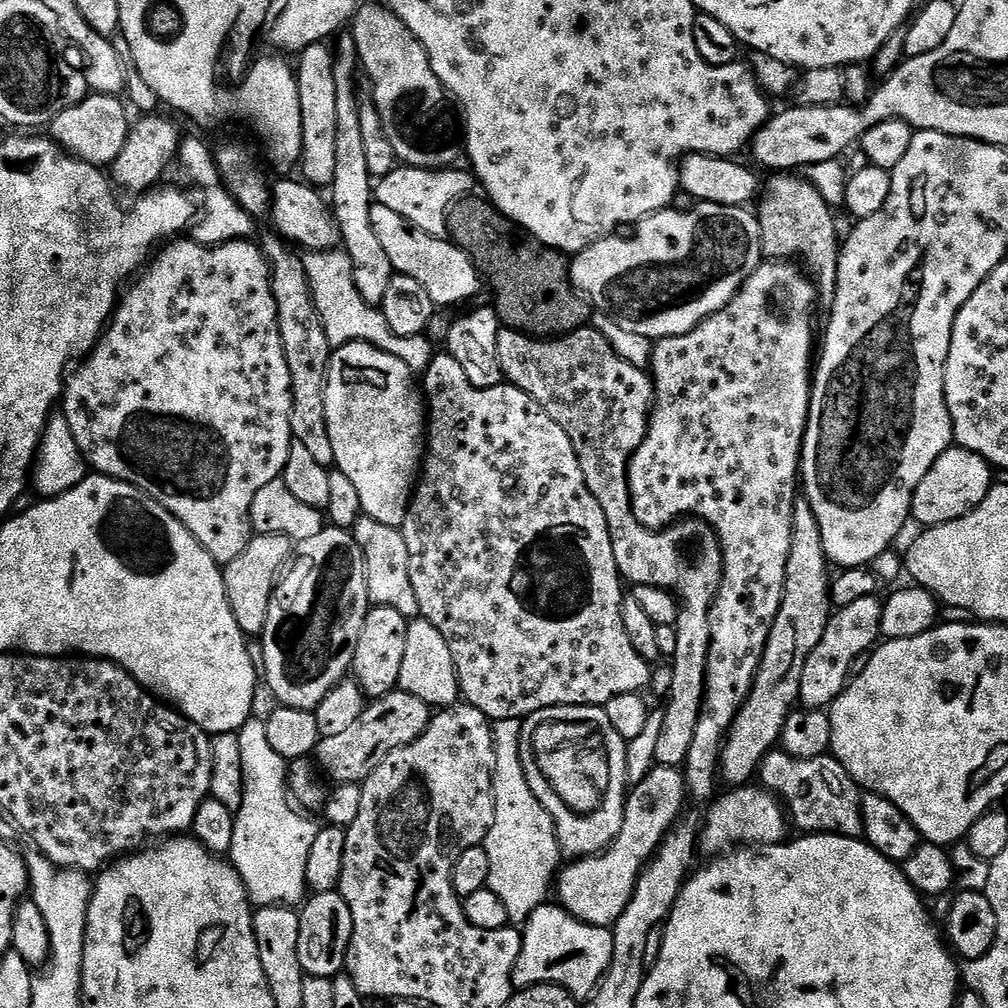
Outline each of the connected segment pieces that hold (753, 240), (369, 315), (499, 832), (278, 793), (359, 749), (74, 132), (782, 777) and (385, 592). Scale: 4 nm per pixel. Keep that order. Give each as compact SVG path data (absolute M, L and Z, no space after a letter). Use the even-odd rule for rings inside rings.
M697 202L693 209L688 210L686 213L678 213L673 210L655 212L652 216L644 217L643 220L635 225L634 231L636 233L629 240L619 240L619 235L613 234L607 240L594 242L586 250L575 253L570 260L572 287L587 297L591 307L597 313L614 318L614 322L618 326L622 326L622 330L634 330L634 334L642 334L646 339L653 342L666 338L667 336L686 334L690 330L694 330L694 326L698 326L703 320L710 318L718 310L722 310L722 306L726 306L732 301L734 294L738 294L738 290L744 285L748 275L762 262L760 223L757 222L755 215L751 211L748 211L749 209L747 207L735 208L734 206Z
M343 250L326 252L308 252L302 260L304 276L308 279L308 289L312 291L312 301L318 310L318 318L322 322L322 330L326 330L326 342L331 348L338 349L347 344L373 344L386 354L394 354L413 374L422 374L432 367L434 349L427 335L403 336L394 334L386 322L383 311L370 305L362 294L358 294L358 286L354 286L354 274L350 266L348 253Z
M498 720L492 725L492 737L494 738L492 789L496 805L494 806L494 826L490 826L482 845L486 850L486 855L490 857L488 888L494 894L498 894L502 906L506 906L508 923L512 926L527 924L530 914L534 914L534 910L538 910L538 906L545 904L553 891L554 881L562 867L562 853L556 837L554 822L548 811L542 806L542 802L538 802L538 798L534 798L534 790L530 790L530 782L526 782L526 770L522 770L520 726L521 721L518 720Z
M253 718L245 722L239 730L238 743L242 754L244 793L241 808L234 814L236 821L234 822L234 842L230 853L230 863L246 886L248 901L256 908L278 906L279 904L299 905L305 899L304 892L309 891L306 882L306 862L310 858L310 846L314 846L318 824L307 820L308 816L294 807L288 786L289 761L284 760L282 754L278 754L278 750L274 750L274 746L270 746L270 738L266 734L264 720Z
M397 690L373 699L364 713L335 738L323 738L314 753L315 763L325 777L333 776L337 785L360 784L394 750L414 742L424 733L434 715L433 709L422 698ZM328 775L328 776L327 776Z
M90 94L82 102L62 110L62 114L54 117L50 125L51 139L67 155L75 156L77 160L97 166L111 166L118 154L122 154L122 146L126 146L130 127L123 104L124 100L120 96Z
M773 750L760 764L758 780L784 805L791 823L795 827L797 824L801 833L863 837L862 789L835 756L829 754L795 760L783 750Z
M361 515L354 535L364 555L369 601L375 606L390 606L390 610L398 610L398 614L409 618L419 617L420 607L418 597L414 594L414 585L410 582L410 554L406 554L403 531L382 526L382 522Z

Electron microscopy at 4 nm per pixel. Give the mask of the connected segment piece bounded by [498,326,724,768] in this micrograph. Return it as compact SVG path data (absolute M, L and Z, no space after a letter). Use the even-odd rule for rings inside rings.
M585 326L571 332L569 336L555 338L537 338L525 332L516 332L513 328L501 327L498 334L498 362L504 372L504 380L521 388L562 430L566 430L566 438L574 446L574 454L578 454L578 466L582 466L582 478L586 478L586 486L594 498L598 498L598 506L606 514L606 526L610 530L610 542L614 546L614 562L618 566L621 577L625 581L645 588L663 588L671 592L678 601L675 630L677 646L670 658L670 666L674 670L674 686L666 697L665 718L659 741L655 746L657 765L665 768L680 768L690 754L690 742L694 742L694 730L698 727L698 714L704 701L704 675L710 650L710 610L724 573L722 546L716 533L706 530L704 521L695 518L684 518L679 522L662 529L647 528L634 518L632 499L628 493L628 463L638 450L642 438L648 429L648 418L652 406L652 377L645 369L626 362L612 349L610 342L597 328ZM695 536L700 536L700 549L696 557L684 552L684 547Z

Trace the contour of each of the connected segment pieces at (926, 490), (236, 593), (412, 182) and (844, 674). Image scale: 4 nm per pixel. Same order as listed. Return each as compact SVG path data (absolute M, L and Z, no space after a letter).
M959 446L947 448L930 466L926 478L918 482L918 490L912 495L911 519L917 520L920 526L935 526L954 522L954 518L962 518L970 510L986 498L994 483L994 469L988 461L978 454Z
M256 534L249 540L246 550L242 550L238 558L234 558L234 562L223 565L226 598L230 602L230 610L234 610L234 622L238 622L245 637L259 637L263 633L266 626L266 614L270 610L272 601L272 592L293 552L294 541L290 538L278 534L266 534L265 536Z
M408 165L396 166L387 175L381 177L374 186L375 201L389 207L396 214L406 218L413 228L418 228L424 233L430 234L432 237L445 239L448 236L448 214L451 207L457 200L463 199L465 196L471 195L474 188L477 187L478 181L475 173L469 169L460 170L458 166L449 166L442 169L416 168Z
M875 595L858 598L858 602L850 602L850 606L845 608L836 608L829 615L826 634L822 634L822 642L814 646L810 658L806 658L806 666L802 666L799 703L803 707L831 709L833 702L848 686L849 679L854 672L852 663L856 659L859 661L861 657L871 653L877 647L881 639L880 623L884 606L879 599L877 601L876 599Z

